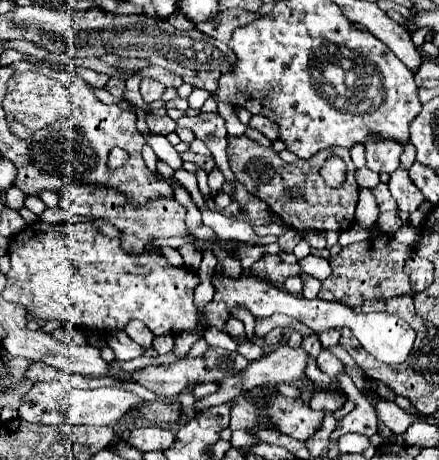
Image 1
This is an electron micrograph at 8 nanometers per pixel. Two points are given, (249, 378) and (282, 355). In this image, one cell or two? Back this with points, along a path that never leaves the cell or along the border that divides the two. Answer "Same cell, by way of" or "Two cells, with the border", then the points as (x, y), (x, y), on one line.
Same cell, by way of (265, 366)

